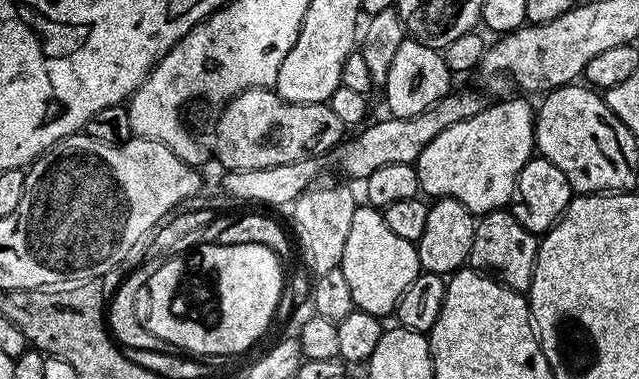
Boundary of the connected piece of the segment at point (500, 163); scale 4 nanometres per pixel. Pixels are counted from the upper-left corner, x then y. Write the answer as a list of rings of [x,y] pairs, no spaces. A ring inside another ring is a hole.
[[[504,100],[501,104],[489,103],[481,112],[474,114],[474,118],[466,118],[462,122],[458,122],[454,126],[442,130],[442,134],[438,134],[438,138],[434,138],[434,142],[430,142],[430,146],[426,146],[426,150],[422,150],[422,154],[418,154],[414,167],[417,172],[418,182],[420,183],[419,191],[428,198],[443,198],[446,196],[454,198],[458,202],[462,202],[462,206],[466,206],[473,214],[499,212],[507,209],[516,195],[516,183],[522,174],[522,170],[526,166],[526,162],[533,159],[535,147],[536,118],[533,105],[528,105],[524,100]]]

